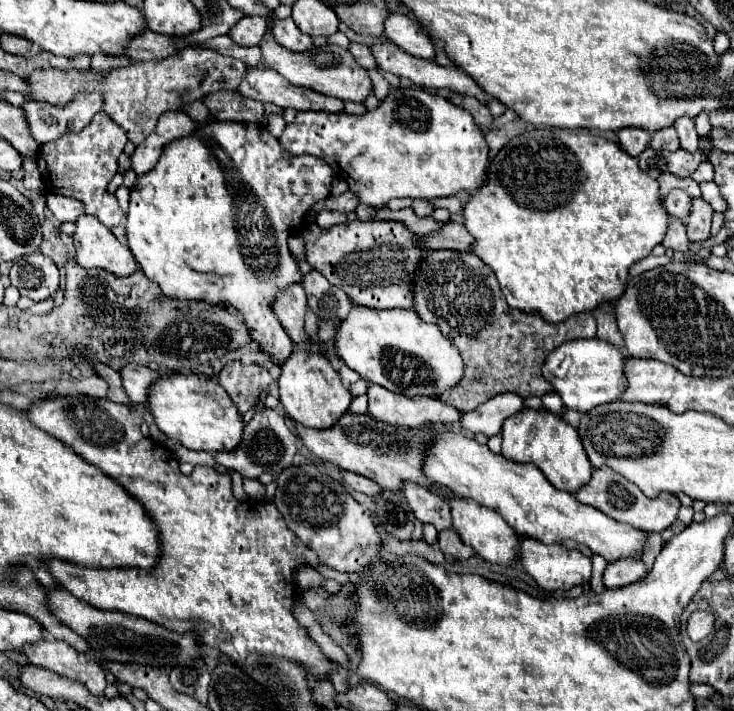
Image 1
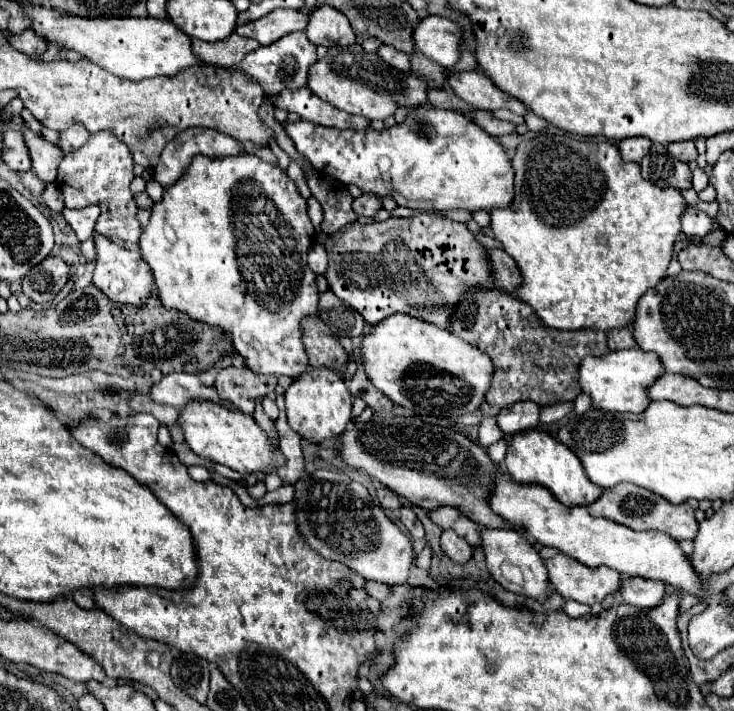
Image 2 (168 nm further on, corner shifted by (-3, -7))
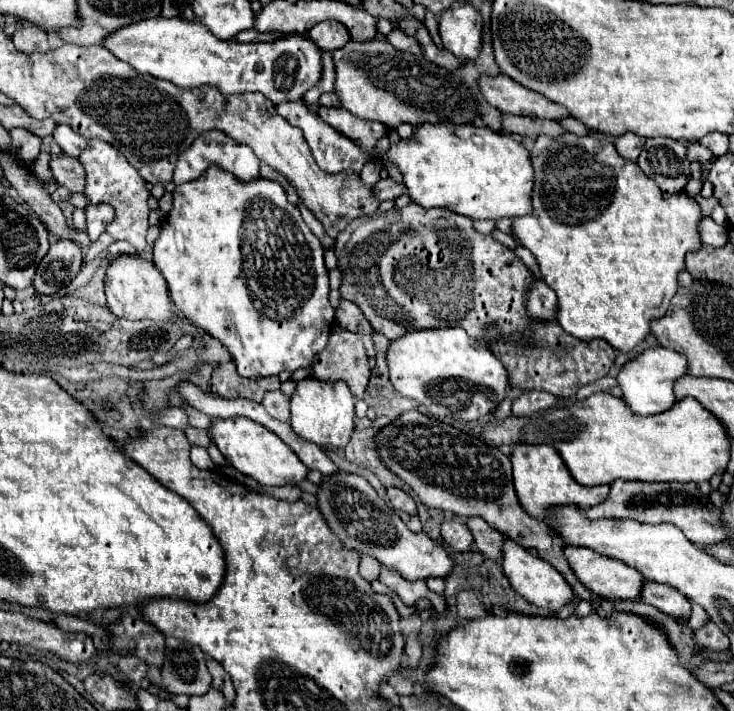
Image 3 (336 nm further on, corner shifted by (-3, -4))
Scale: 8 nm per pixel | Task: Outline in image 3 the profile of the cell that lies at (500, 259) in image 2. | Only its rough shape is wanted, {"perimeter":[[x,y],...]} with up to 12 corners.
{"perimeter":[[535,280],[527,298],[529,316],[555,320],[555,292]]}

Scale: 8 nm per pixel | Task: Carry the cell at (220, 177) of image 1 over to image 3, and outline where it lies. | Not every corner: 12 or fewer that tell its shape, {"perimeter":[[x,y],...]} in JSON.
{"perimeter":[[211,166],[153,246],[243,378],[311,366],[335,310],[277,182]]}

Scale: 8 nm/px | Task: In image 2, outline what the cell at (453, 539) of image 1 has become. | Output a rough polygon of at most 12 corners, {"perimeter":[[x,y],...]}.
{"perimeter":[[443,531],[441,549],[455,563],[467,563],[473,547]]}

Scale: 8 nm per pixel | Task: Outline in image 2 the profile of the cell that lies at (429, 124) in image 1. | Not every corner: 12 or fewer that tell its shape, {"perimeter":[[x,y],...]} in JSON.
{"perimeter":[[459,111],[383,131],[285,121],[311,165],[417,211],[513,199],[511,159]]}

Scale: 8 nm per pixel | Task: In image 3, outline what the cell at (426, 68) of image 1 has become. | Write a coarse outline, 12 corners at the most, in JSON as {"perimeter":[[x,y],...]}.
{"perimeter":[[505,74],[483,76],[479,86],[503,114],[571,116],[543,94]]}

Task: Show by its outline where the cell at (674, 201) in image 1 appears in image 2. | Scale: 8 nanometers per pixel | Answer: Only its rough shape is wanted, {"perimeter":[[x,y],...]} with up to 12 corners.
{"perimeter":[[699,209],[683,211],[681,227],[687,237],[705,237],[713,221]]}

